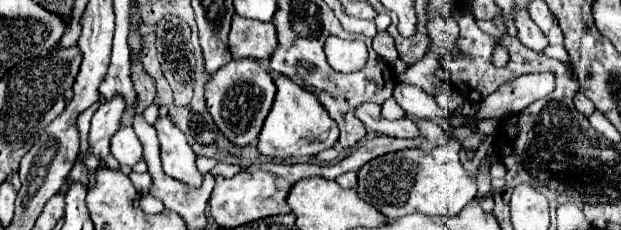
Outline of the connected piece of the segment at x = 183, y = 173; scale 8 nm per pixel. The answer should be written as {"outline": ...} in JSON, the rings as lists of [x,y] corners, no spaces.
{"outline":[[[169,115],[159,117],[155,121],[155,129],[157,129],[159,143],[161,143],[163,171],[173,179],[179,179],[187,185],[199,187],[203,183],[203,175],[195,167],[197,155],[189,147],[183,131],[173,125]]]}

